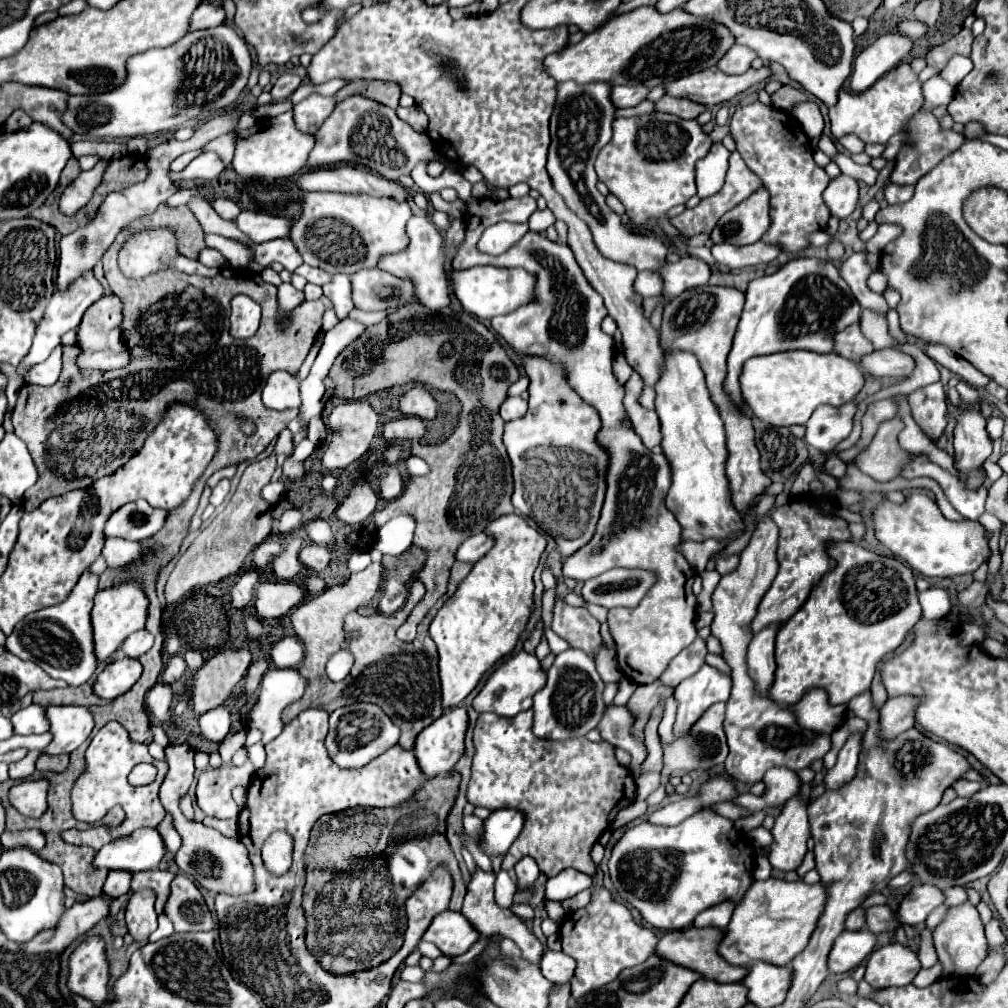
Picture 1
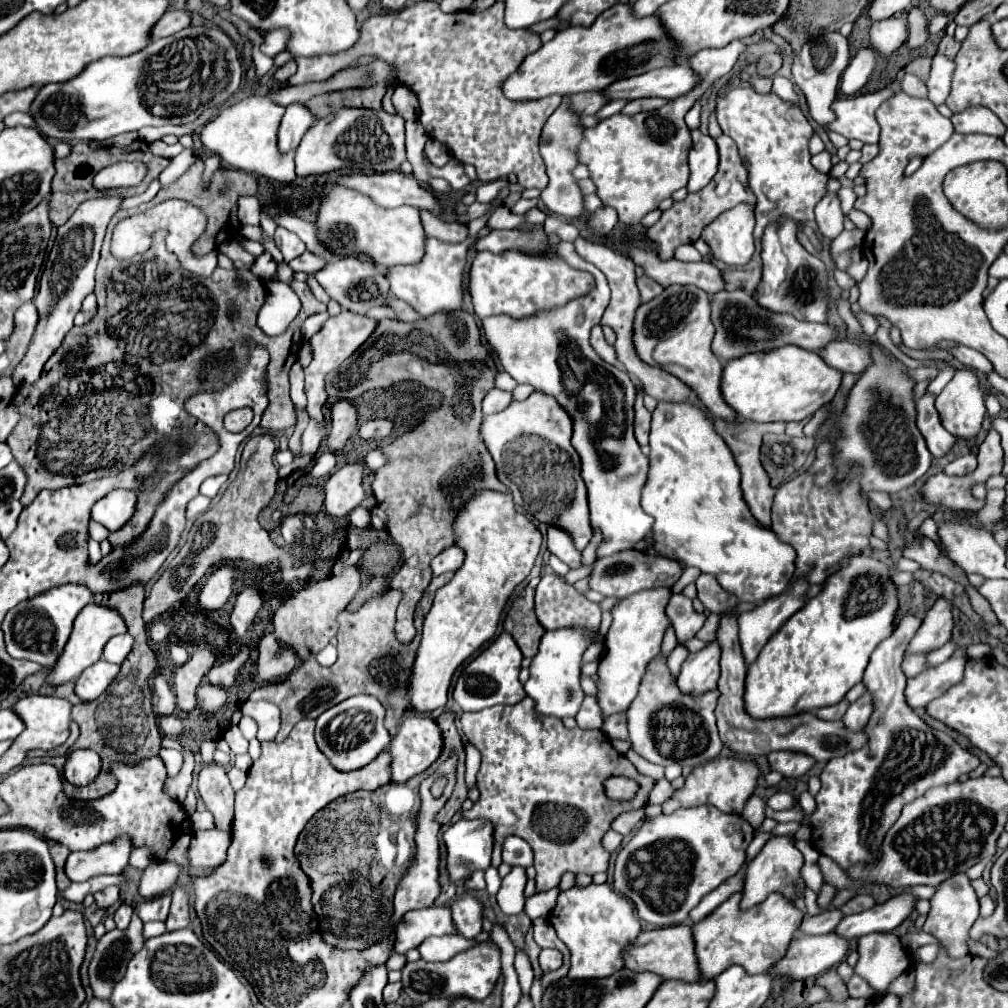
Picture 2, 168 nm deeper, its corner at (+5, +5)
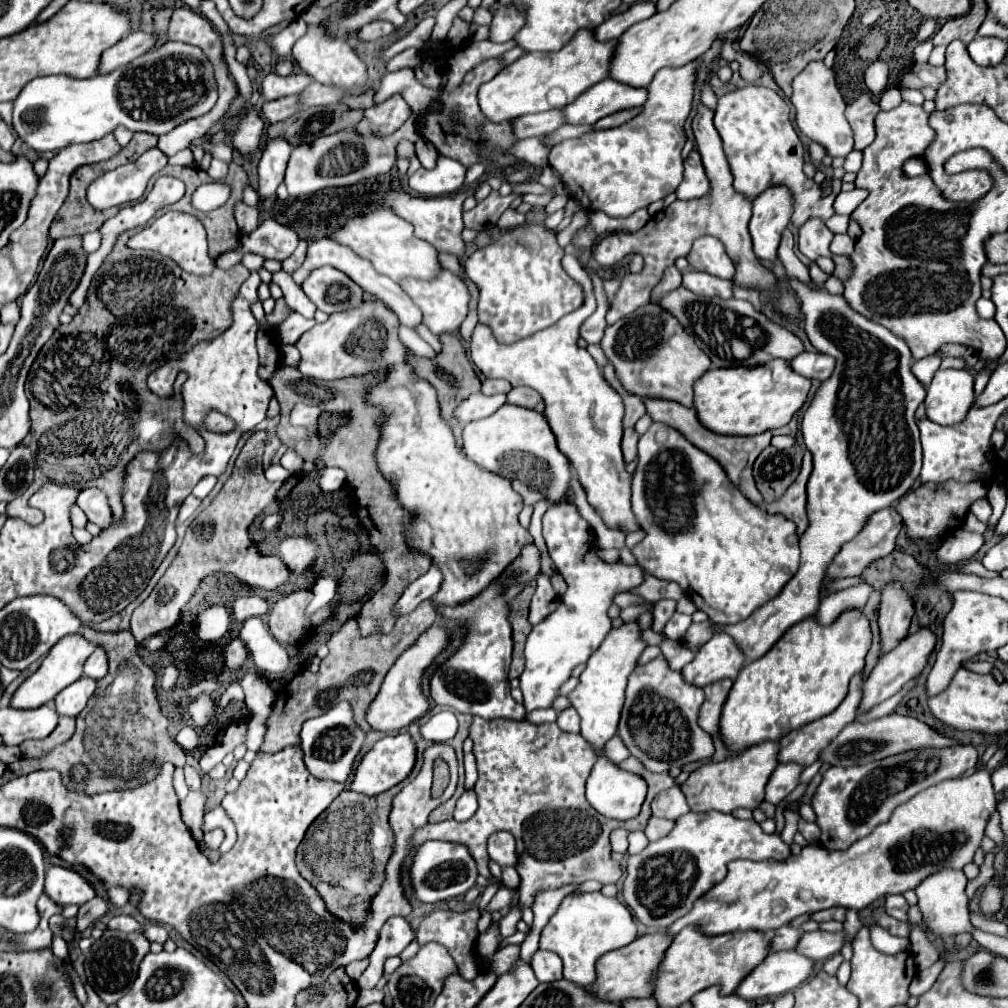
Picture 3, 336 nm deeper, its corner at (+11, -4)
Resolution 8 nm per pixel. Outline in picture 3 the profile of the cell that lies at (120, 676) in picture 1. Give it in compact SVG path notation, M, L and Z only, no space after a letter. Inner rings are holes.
M83 676L77 682L73 682L67 688L63 688L55 698L57 714L59 716L71 716L71 718L77 716L87 706L89 698L95 692L95 686L97 686L97 682L93 678Z

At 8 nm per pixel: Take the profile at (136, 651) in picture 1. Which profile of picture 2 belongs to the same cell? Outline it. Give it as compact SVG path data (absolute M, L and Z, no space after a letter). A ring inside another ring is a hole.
M129 633L115 635L115 637L111 637L111 641L107 641L101 659L109 661L109 663L123 663L125 657L129 655L131 647L133 647L133 637Z

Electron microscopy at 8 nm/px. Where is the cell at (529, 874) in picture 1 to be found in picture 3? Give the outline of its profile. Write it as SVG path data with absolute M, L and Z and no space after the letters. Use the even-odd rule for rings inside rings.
M497 832L489 838L487 844L489 856L493 862L497 862L501 868L505 866L517 866L517 852L515 852L515 838L509 832Z

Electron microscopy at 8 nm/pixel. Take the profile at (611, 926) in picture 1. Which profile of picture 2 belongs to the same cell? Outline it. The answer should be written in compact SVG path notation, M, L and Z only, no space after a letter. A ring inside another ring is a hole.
M591 883L585 889L561 891L557 905L549 915L549 921L555 927L557 937L567 945L571 953L571 979L609 977L611 973L619 971L623 967L623 949L641 931L641 923L633 903L621 893L615 893L609 883Z

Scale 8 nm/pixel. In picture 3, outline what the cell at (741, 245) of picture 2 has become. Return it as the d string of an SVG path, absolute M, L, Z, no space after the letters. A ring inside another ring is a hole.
M703 236L695 240L691 252L687 254L687 260L695 270L709 272L725 280L731 280L735 274L735 264L727 254L725 244L721 244L715 236Z

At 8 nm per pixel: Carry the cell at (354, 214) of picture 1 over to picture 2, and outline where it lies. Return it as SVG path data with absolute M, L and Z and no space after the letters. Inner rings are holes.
M331 187L317 217L317 229L321 241L345 257L347 253L367 253L381 267L391 265L411 265L423 259L425 231L421 225L421 215L415 207L379 207L369 197L347 187Z

